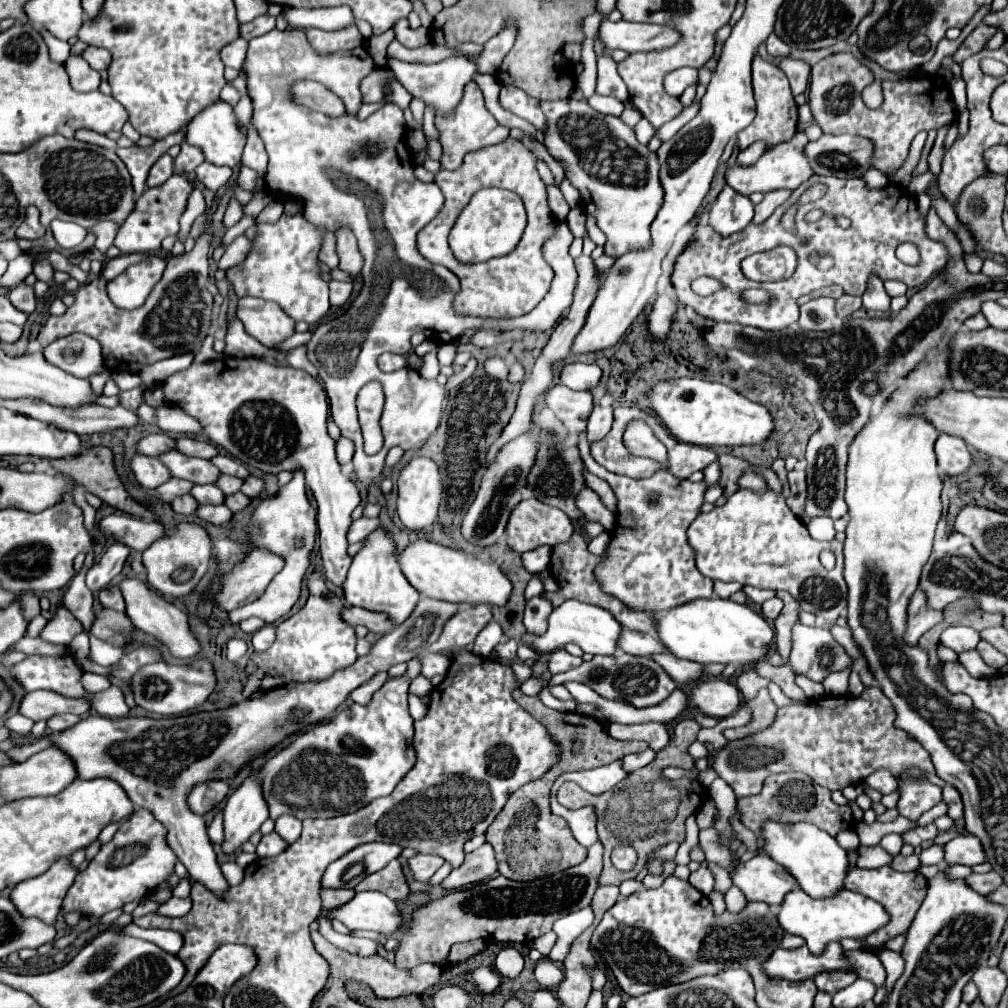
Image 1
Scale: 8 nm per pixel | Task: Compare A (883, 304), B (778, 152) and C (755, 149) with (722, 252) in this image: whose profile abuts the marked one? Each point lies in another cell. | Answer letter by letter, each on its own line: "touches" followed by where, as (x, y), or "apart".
A: touches (868, 278)
B: touches (802, 183)
C: apart

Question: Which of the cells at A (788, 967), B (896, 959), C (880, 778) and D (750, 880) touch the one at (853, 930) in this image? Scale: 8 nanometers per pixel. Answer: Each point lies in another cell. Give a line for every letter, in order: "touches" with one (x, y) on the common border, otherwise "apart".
A: touches (822, 950)
B: apart
C: apart
D: touches (785, 895)

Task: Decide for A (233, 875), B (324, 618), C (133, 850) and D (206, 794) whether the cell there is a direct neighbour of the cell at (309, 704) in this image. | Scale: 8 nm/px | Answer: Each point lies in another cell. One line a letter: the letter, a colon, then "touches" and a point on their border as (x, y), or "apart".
A: touches (223, 875)
B: touches (313, 679)
C: touches (162, 827)
D: touches (191, 791)

